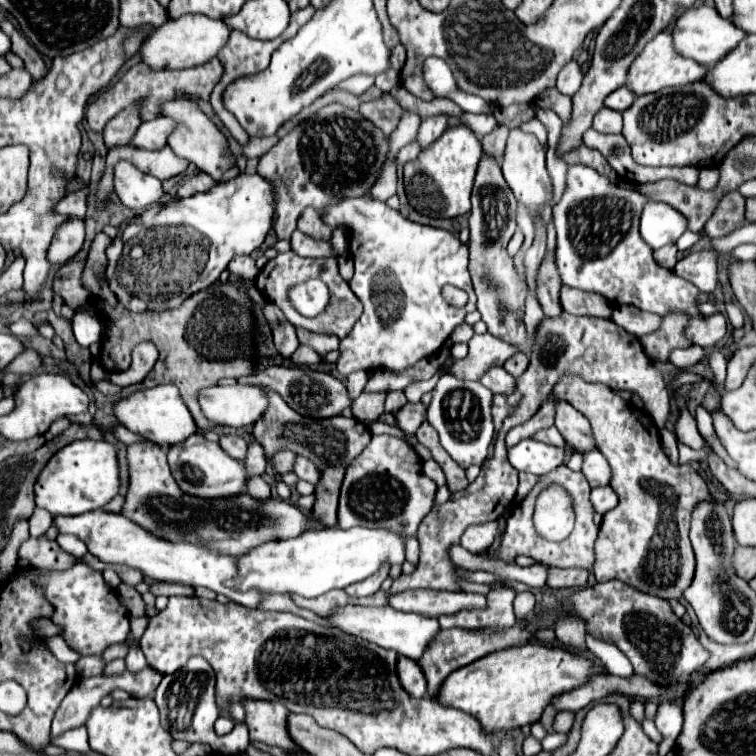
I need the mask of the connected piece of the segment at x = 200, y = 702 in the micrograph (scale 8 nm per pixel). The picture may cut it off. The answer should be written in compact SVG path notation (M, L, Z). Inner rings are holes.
M192 656L178 672L162 678L160 686L154 692L154 702L160 710L162 728L166 728L174 740L206 742L206 744L218 742L214 722L220 716L220 708L216 706L214 700L214 684L216 684L214 670L202 656Z

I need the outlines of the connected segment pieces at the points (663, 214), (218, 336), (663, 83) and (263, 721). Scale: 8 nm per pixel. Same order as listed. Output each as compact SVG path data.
M650 200L644 206L640 220L640 234L652 250L658 250L666 244L676 244L684 232L686 232L686 218L678 210L654 200Z
M68 262L58 268L54 274L54 294L60 294L64 304L68 304L72 310L94 304L98 314L106 320L106 334L104 342L110 352L100 352L98 362L108 372L120 372L130 366L130 352L132 344L150 340L156 344L160 358L154 366L154 370L146 376L144 386L158 386L158 384L174 384L180 390L180 396L188 410L192 412L192 418L200 430L208 430L214 424L206 420L202 414L196 394L200 388L214 386L220 378L238 378L238 372L252 372L254 370L254 318L252 318L252 306L250 300L238 292L232 284L212 284L210 288L186 298L180 308L172 308L166 312L146 312L136 314L126 310L122 304L110 306L102 300L92 300L92 296L82 288L80 274L82 274L84 262Z
M668 30L660 32L654 40L650 40L650 44L646 44L646 48L636 56L636 60L630 64L630 74L628 74L628 82L626 86L636 94L650 94L650 92L658 92L662 88L670 88L670 86L684 86L684 84L692 84L696 80L702 80L706 74L706 68L700 66L698 62L680 56L674 48L672 48L672 36Z
M246 700L246 726L250 730L250 740L258 740L262 744L270 744L282 748L282 752L304 752L290 740L286 732L286 716L288 708L282 704L272 704L264 700Z

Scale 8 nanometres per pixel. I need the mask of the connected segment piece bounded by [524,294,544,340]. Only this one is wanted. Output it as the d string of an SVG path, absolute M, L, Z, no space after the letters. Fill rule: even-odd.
M526 296L526 316L524 316L524 324L526 324L526 330L528 330L528 338L532 340L534 338L534 330L538 326L538 322L544 318L544 312L542 312L542 306L538 304L538 298L536 296Z

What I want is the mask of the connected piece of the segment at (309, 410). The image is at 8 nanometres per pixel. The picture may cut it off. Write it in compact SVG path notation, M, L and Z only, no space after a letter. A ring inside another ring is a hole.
M268 366L266 370L252 376L252 384L260 384L260 386L270 386L274 388L290 408L294 408L298 414L302 416L310 416L310 418L330 418L330 416L338 416L342 414L344 408L352 406L352 398L348 396L348 388L342 384L342 380L324 374L324 372L316 372L310 368L286 368L286 366Z

